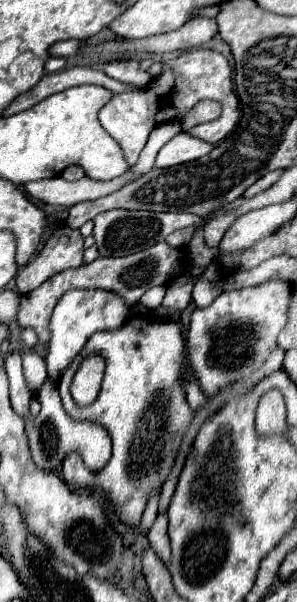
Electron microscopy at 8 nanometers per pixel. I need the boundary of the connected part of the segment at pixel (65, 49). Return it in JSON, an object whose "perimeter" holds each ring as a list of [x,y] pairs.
{"perimeter":[[[65,40],[65,42],[55,42],[55,44],[49,48],[49,54],[51,54],[51,56],[67,58],[67,56],[75,54],[77,50],[79,50],[79,42],[77,42],[77,40]]]}

